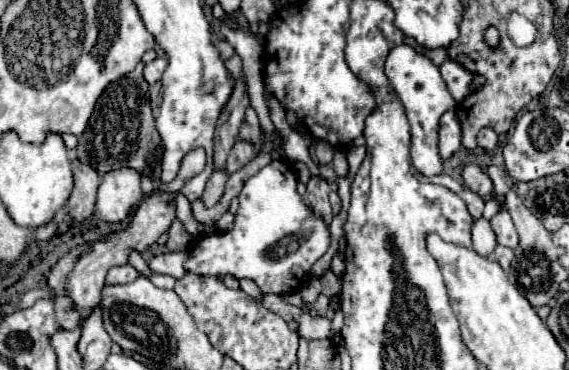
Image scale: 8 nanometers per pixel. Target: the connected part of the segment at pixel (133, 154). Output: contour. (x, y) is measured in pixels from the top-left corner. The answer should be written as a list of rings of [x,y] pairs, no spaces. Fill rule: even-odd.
[[[138,63],[132,73],[120,77],[118,81],[110,83],[104,89],[92,113],[88,131],[78,141],[76,157],[96,167],[100,175],[116,167],[134,167],[136,171],[150,175],[156,181],[156,185],[160,185],[158,173],[160,173],[162,147],[160,147],[160,135],[154,127],[154,117],[148,101],[148,83],[142,75],[142,69],[144,63]]]

